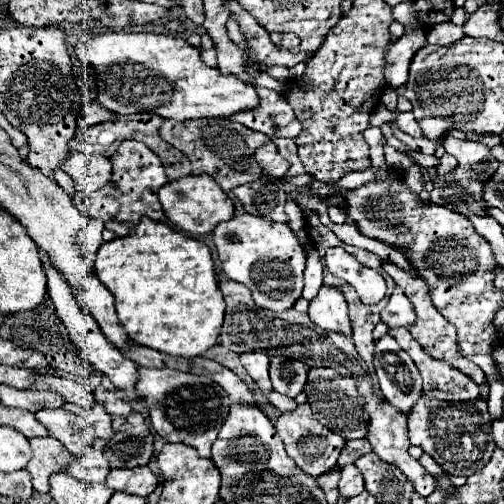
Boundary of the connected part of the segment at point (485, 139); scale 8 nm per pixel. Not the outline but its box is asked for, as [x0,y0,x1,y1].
[465,132,501,147]

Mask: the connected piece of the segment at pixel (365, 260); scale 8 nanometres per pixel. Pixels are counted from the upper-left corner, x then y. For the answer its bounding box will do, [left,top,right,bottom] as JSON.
[347,246,383,272]

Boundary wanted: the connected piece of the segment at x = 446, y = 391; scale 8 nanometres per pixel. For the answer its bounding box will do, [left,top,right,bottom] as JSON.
[387,328,479,402]

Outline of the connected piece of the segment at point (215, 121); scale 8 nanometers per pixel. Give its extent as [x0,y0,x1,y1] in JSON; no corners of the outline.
[161,118,271,190]

